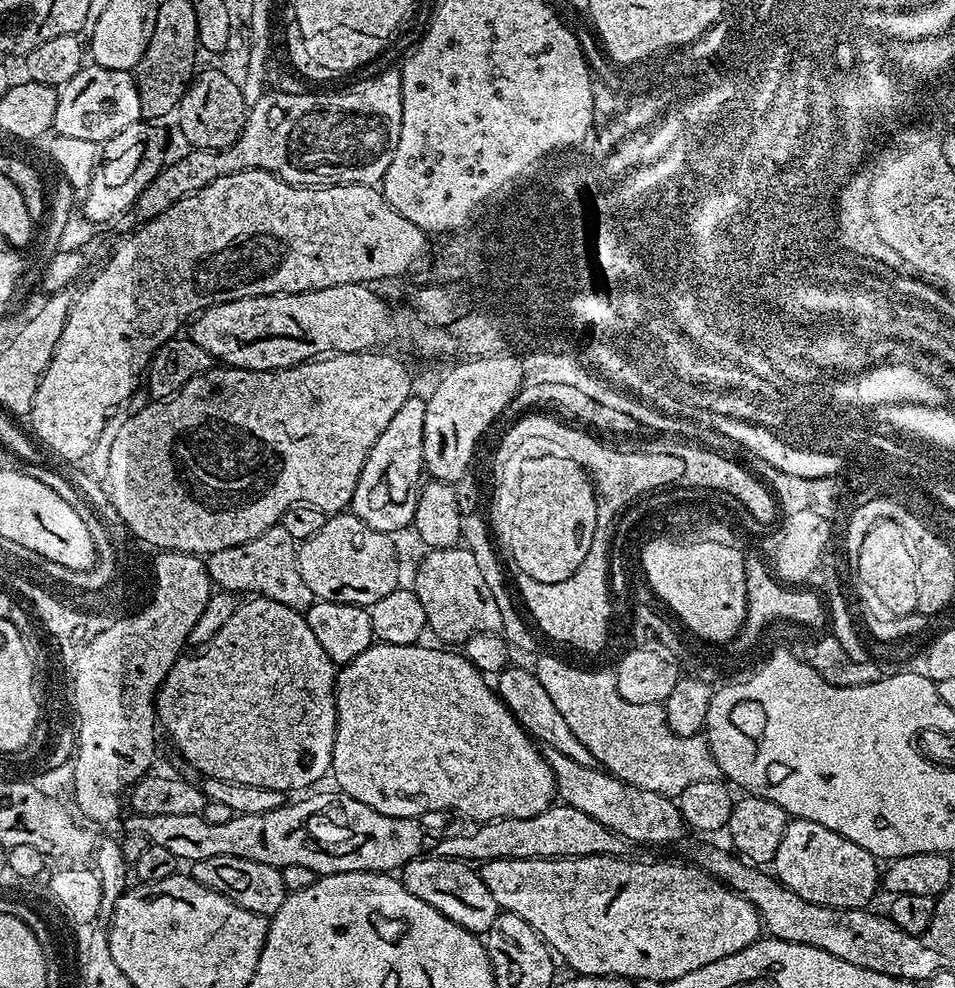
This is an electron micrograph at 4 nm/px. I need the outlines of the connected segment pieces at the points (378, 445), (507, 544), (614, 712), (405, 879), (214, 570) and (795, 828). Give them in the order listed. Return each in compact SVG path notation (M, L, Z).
M419 394L409 396L408 401L402 406L402 410L398 410L398 414L394 414L394 418L390 418L390 426L386 426L386 430L382 430L378 442L374 442L374 446L362 466L358 486L354 486L350 512L351 515L356 516L362 522L366 522L366 526L370 526L374 530L397 534L396 532L402 531L407 524L409 527L416 519L420 489L426 480L424 466L426 408L427 403L423 395L421 397Z
M536 454L536 462L526 462L514 538L502 541L503 547L508 549L513 562L517 564L515 567L530 574L530 578L538 578L538 582L562 582L562 578L570 578L570 574L582 566L582 558L586 558L590 542L594 542L594 530L598 522L596 489L593 488L588 473L567 455L553 455Z
M544 656L534 671L538 682L546 686L554 706L566 718L566 726L578 734L578 742L594 754L597 765L627 784L642 790L654 790L679 798L686 786L694 782L720 780L720 767L703 735L679 736L666 722L663 704L635 704L626 702L618 694L615 675L608 672L587 672L584 668L571 668L556 656Z
M421 854L399 869L398 879L406 890L410 890L410 894L414 894L414 898L422 898L422 902L434 906L434 910L467 932L487 933L494 922L498 911L494 894L486 890L486 882L482 882L479 871L471 863L435 854Z
M283 523L275 524L270 530L258 534L258 538L230 546L226 550L207 553L208 578L217 589L237 594L248 592L244 594L252 598L273 600L304 614L314 603L314 597L298 570L297 551L298 541L290 538Z
M792 818L789 819L786 830L782 834L782 843L778 845L774 875L794 894L806 898L806 902L814 902L827 908L868 908L871 900L876 896L876 888L878 892L882 884L882 872L879 867L876 869L876 864L878 865L877 857L862 850L862 846L842 838L842 834L834 830L826 830L826 826L818 822Z

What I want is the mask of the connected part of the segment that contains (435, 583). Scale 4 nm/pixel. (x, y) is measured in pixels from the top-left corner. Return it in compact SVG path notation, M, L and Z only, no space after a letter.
M467 546L434 548L427 555L428 557L421 562L420 569L416 572L416 584L414 583L418 602L422 602L422 610L426 610L427 631L433 632L440 639L437 641L444 646L463 645L464 641L469 640L474 634L499 633L504 627L502 610L498 610L498 602L494 602L490 585L486 583L482 569Z

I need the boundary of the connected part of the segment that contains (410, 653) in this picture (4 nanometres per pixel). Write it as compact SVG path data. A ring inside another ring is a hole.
M381 642L373 643L358 658L343 665L336 673L336 737L332 751L331 775L336 775L335 787L341 793L366 806L370 806L383 816L397 816L400 819L408 817L424 818L427 812L461 812L464 816L476 820L472 822L487 822L489 820L509 820L510 818L530 818L534 814L551 808L556 796L556 779L552 767L544 760L544 753L534 743L531 736L524 731L516 721L514 714L504 705L495 687L487 684L485 673L479 672L468 660L467 656L444 646L423 648L423 643L394 646Z

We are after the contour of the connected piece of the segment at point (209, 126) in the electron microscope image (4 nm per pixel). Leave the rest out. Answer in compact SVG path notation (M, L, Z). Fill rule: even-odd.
M216 68L202 72L189 84L180 100L178 109L180 132L184 135L188 146L193 149L229 148L240 137L240 132L244 129L244 121L248 119L250 108L246 103L245 89L241 85L240 89L226 73L219 72Z

